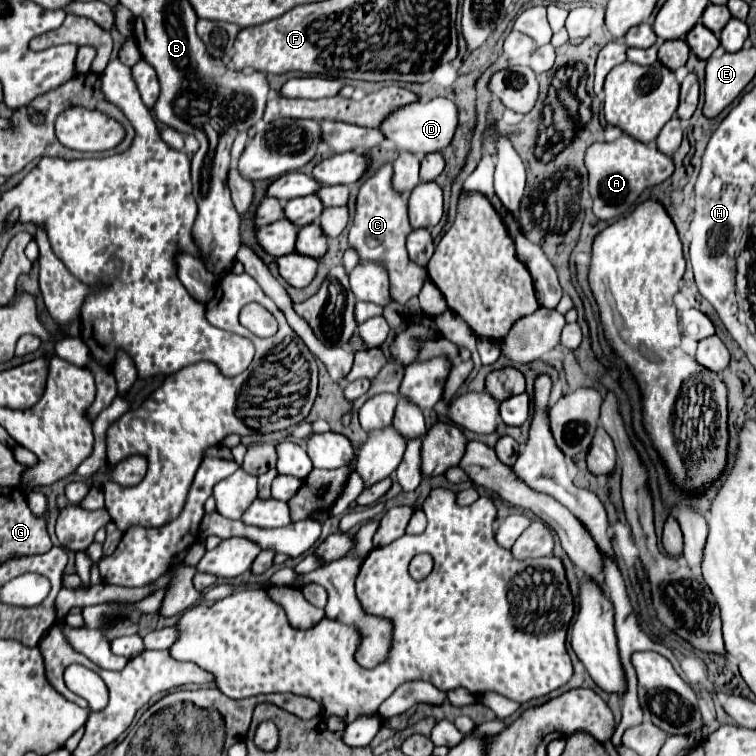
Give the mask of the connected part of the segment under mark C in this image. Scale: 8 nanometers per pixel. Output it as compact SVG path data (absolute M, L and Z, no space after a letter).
M384 165L382 169L378 169L376 175L372 175L360 187L360 195L356 201L356 217L350 227L348 247L358 253L358 261L380 261L388 269L390 296L405 305L408 299L420 293L420 287L426 277L426 269L412 263L406 253L404 243L412 227L408 223L406 199L392 191L390 177L392 177L392 165Z

